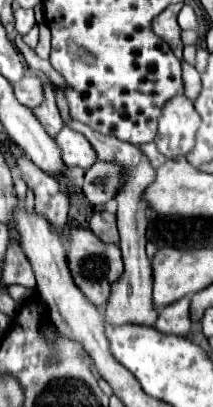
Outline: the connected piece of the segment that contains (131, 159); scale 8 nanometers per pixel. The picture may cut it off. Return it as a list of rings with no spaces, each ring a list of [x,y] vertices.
[[[71,120],[69,126],[77,132],[81,132],[93,150],[97,152],[97,160],[103,162],[115,162],[121,166],[121,188],[115,196],[117,202],[117,226],[119,226],[119,236],[121,236],[121,252],[123,252],[123,262],[125,262],[125,272],[117,284],[113,284],[113,292],[109,298],[109,304],[105,306],[105,316],[111,324],[149,324],[153,326],[157,320],[157,312],[153,308],[153,298],[151,298],[151,286],[153,286],[153,268],[151,260],[145,254],[145,228],[147,228],[147,200],[143,198],[143,192],[147,190],[149,184],[155,182],[155,168],[151,162],[145,158],[141,148],[131,146],[127,142],[121,142],[113,136],[105,136],[99,132],[93,132],[89,126]]]

